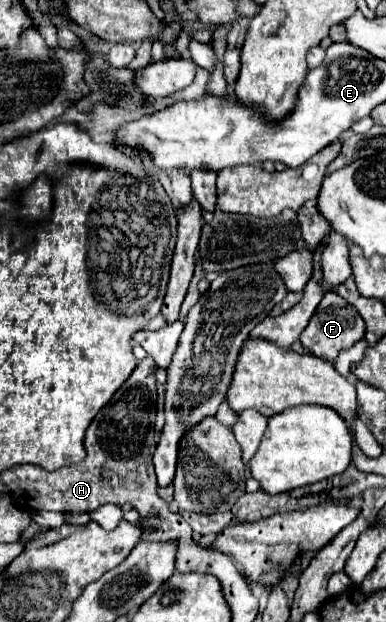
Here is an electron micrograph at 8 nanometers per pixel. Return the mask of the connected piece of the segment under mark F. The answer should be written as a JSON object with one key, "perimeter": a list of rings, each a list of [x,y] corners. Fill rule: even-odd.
{"perimeter":[[[328,292],[328,294],[324,294],[322,302],[318,304],[316,314],[310,318],[310,324],[304,328],[300,340],[310,354],[316,354],[318,358],[324,358],[324,360],[334,360],[340,350],[350,348],[352,344],[362,340],[364,332],[366,332],[366,326],[358,314],[358,310],[354,306],[350,306],[336,292]]]}

